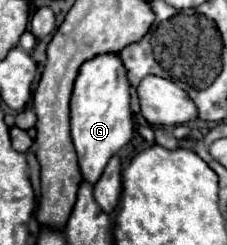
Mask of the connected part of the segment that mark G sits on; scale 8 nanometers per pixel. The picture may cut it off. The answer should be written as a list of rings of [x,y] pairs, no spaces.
[[[100,53],[80,65],[70,99],[70,125],[72,141],[78,153],[82,177],[96,183],[112,155],[116,155],[134,133],[130,111],[130,81],[126,77],[120,53]]]

